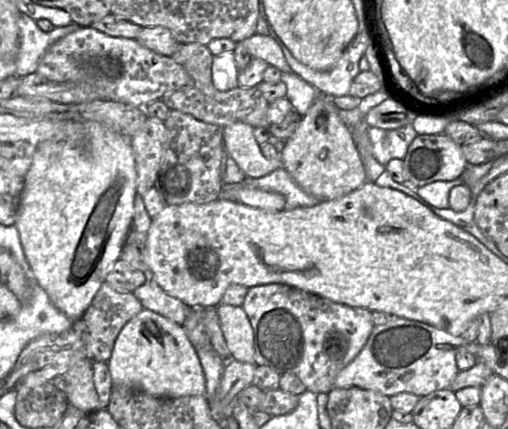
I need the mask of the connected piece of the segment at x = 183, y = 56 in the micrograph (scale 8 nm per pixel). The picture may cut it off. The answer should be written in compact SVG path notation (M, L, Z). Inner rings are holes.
M200 43L180 44L172 59L185 69L188 81L181 88L168 92L161 98L161 101L170 110L179 110L198 120L215 124L221 128L238 121L247 123L252 127L267 129L270 126L267 119L269 103L256 86L251 88L236 86L228 91L219 91L214 87L211 77L213 55L206 45Z

